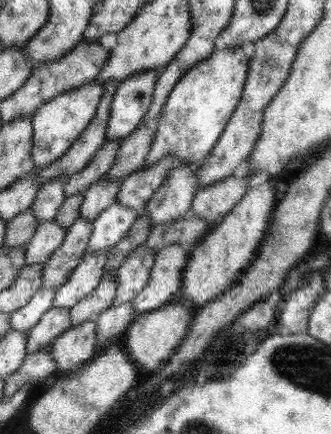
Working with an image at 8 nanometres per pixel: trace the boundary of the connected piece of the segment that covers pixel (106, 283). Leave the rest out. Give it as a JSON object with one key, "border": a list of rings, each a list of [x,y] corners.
{"border":[[[117,272],[104,273],[99,286],[70,308],[71,326],[80,325],[83,321],[98,316],[112,306],[114,298],[117,296],[117,286],[119,286]]]}

